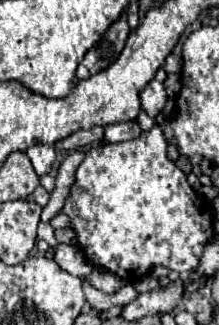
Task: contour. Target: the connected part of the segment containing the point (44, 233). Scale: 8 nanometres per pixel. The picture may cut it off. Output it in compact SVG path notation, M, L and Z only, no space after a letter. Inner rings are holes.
M40 221L37 229L37 239L45 240L50 247L55 248L59 243L55 238L54 229L49 223Z

